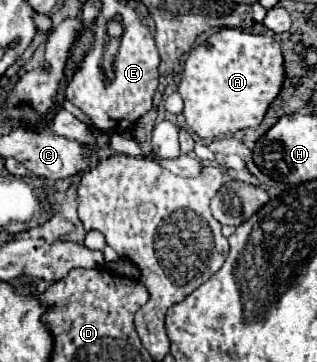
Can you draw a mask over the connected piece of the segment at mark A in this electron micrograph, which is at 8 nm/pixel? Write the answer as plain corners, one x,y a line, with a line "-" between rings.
220,29
218,33
210,35
206,43
196,45
184,63
184,73
178,85
178,93
184,99
184,119
188,127
200,139
214,139
226,133
236,133
246,127
258,127
270,107
270,103
282,91
286,79
284,71
284,55
280,43
274,41
270,35
248,33
242,29

